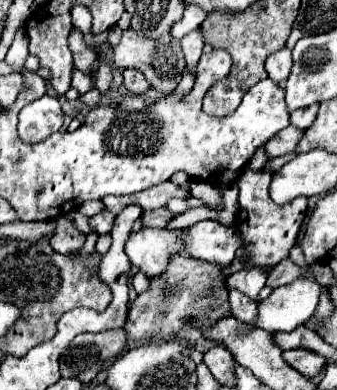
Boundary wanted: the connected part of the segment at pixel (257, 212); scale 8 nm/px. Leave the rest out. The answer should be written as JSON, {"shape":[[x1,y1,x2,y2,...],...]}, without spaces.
{"shape":[[246,169,238,177,238,187,240,187,240,211,238,211,238,221,236,227,242,235,244,249,250,255,250,265,252,267,262,267,262,265,278,265,282,259,288,257,288,251,294,247,300,225,306,215,306,197,298,197,292,203,286,205,276,205,270,195,268,195,268,185,270,185,272,173,266,171,252,171]]}

